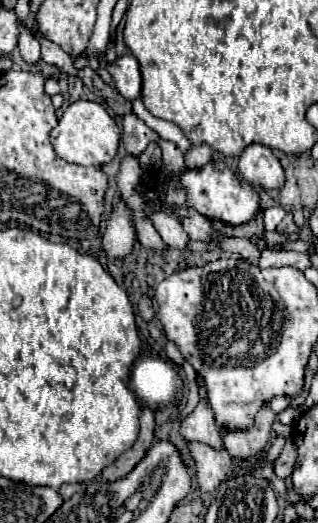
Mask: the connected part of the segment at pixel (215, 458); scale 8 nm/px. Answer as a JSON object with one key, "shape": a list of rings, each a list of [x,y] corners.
{"shape":[[[190,442],[188,448],[190,448],[190,454],[194,456],[196,466],[198,466],[200,488],[204,492],[214,492],[230,472],[230,466],[232,466],[230,454],[226,450],[216,452],[210,446],[200,444],[200,442]]]}

